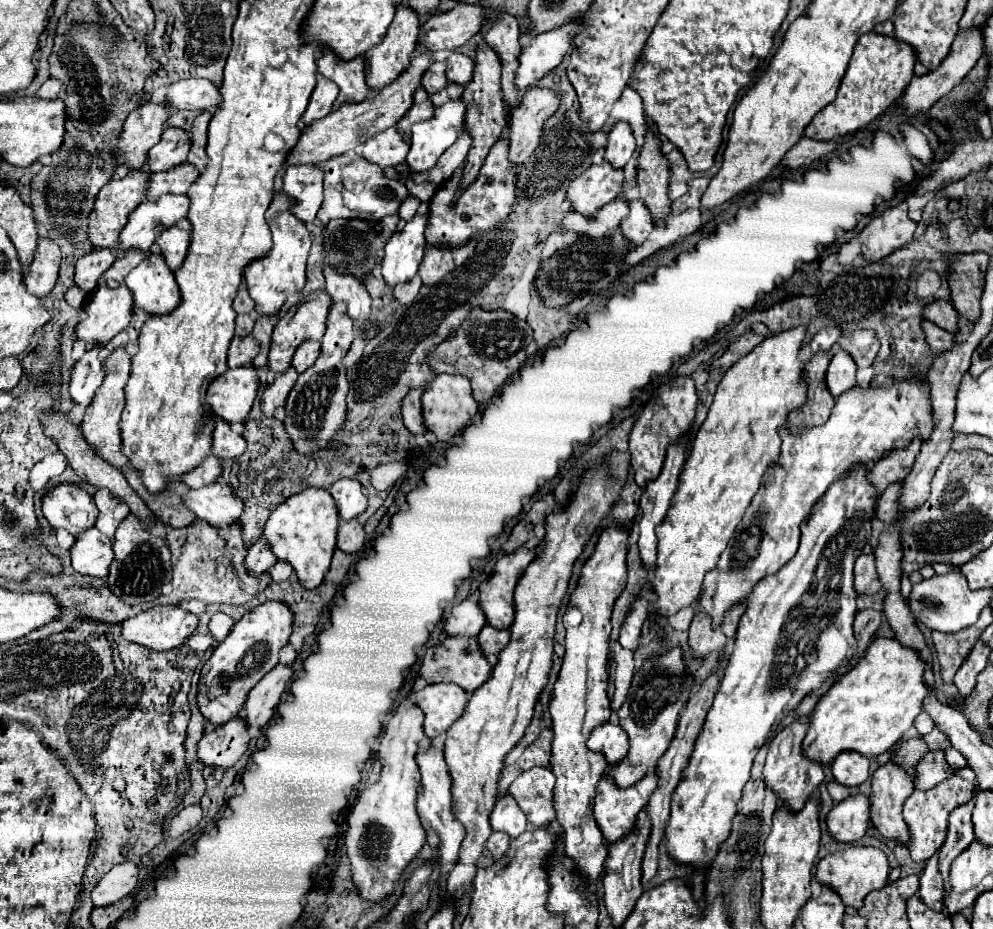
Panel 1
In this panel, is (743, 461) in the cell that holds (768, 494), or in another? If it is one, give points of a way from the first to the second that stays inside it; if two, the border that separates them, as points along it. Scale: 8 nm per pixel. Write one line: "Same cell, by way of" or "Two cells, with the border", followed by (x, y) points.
Two cells, with the border (740, 522), (748, 506), (752, 503), (752, 498), (760, 489), (761, 481), (767, 472), (768, 466), (779, 459), (781, 445)

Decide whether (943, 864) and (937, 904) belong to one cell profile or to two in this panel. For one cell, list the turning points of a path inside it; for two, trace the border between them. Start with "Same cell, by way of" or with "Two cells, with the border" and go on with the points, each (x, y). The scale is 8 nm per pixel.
Two cells, with the border (938, 852), (938, 868), (940, 874), (942, 875), (943, 885), (945, 888), (945, 896)

